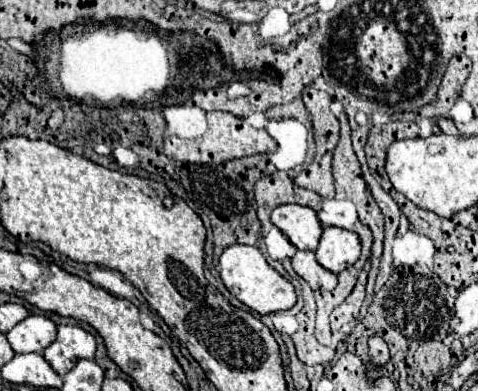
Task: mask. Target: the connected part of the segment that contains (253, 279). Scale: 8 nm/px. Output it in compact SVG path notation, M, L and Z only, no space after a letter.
M231 245L223 251L221 261L219 261L219 275L225 283L225 287L249 309L257 311L259 315L275 313L275 311L285 311L291 309L297 301L295 287L291 281L287 281L283 275L279 275L263 257L263 253L257 247L251 245Z

